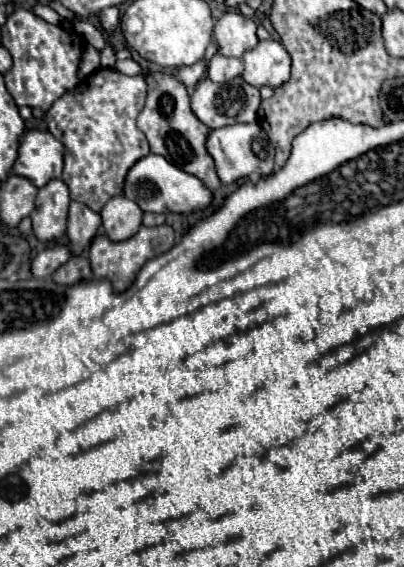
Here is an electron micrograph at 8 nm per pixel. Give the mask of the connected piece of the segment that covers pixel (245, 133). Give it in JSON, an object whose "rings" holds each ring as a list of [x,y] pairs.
{"rings":[[[236,123],[210,131],[210,135],[206,137],[206,151],[214,159],[216,173],[224,185],[252,173],[270,175],[274,171],[274,145],[258,123]]]}

